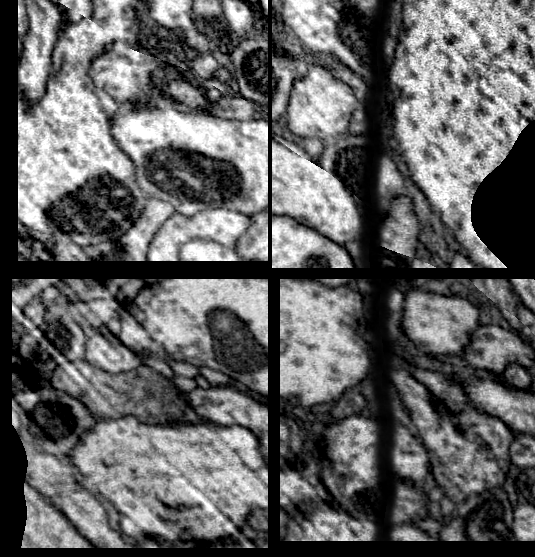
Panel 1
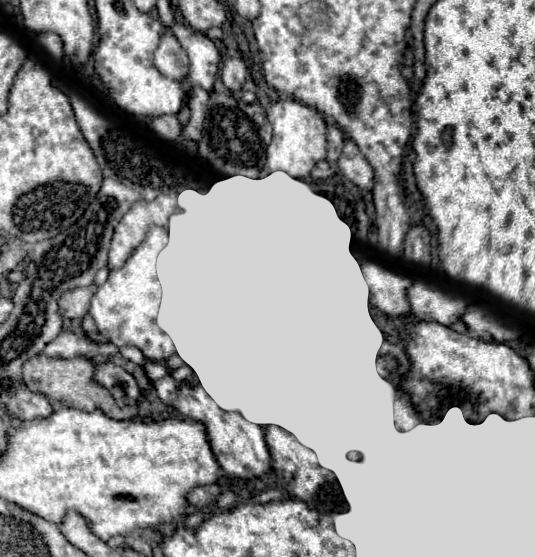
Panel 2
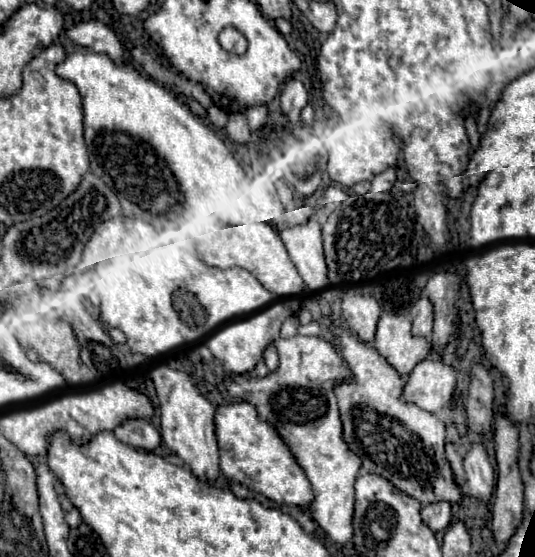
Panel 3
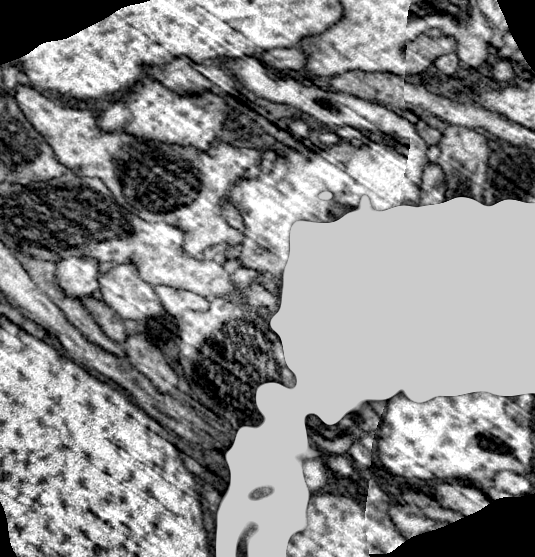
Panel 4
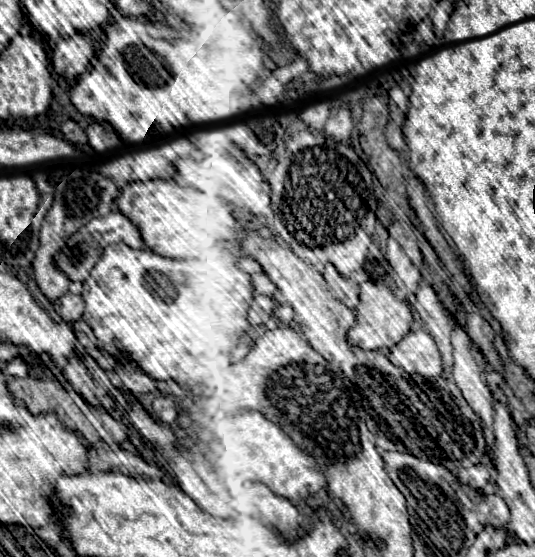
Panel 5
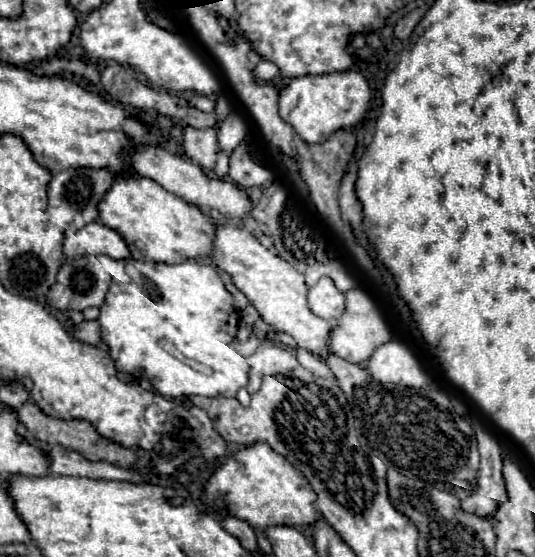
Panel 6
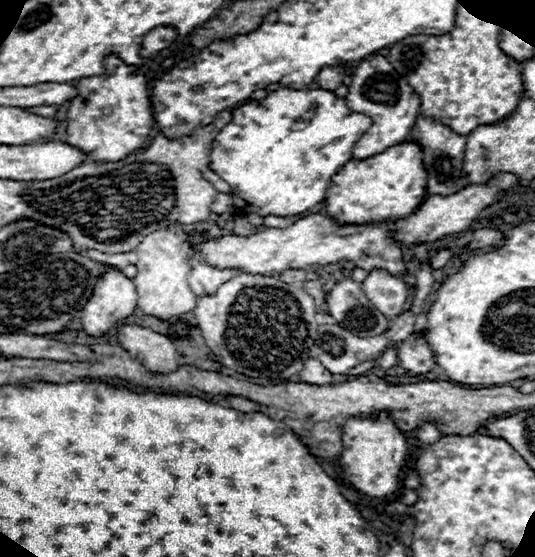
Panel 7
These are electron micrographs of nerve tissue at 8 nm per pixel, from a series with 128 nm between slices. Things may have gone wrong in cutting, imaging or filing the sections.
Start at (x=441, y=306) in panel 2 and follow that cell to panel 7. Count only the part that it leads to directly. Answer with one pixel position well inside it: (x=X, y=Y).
(x=162, y=292)

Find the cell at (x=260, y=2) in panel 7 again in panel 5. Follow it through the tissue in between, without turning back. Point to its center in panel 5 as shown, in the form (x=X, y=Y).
(x=96, y=425)

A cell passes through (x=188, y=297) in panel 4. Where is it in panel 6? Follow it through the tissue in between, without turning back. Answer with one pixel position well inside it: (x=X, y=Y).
(x=329, y=303)

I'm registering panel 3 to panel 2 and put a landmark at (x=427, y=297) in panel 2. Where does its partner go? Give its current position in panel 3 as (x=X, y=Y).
(x=404, y=337)

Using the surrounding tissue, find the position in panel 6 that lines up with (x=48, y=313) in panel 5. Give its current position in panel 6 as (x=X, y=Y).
(x=65, y=335)

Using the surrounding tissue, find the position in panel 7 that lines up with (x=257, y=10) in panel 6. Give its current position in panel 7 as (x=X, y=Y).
(x=486, y=445)

